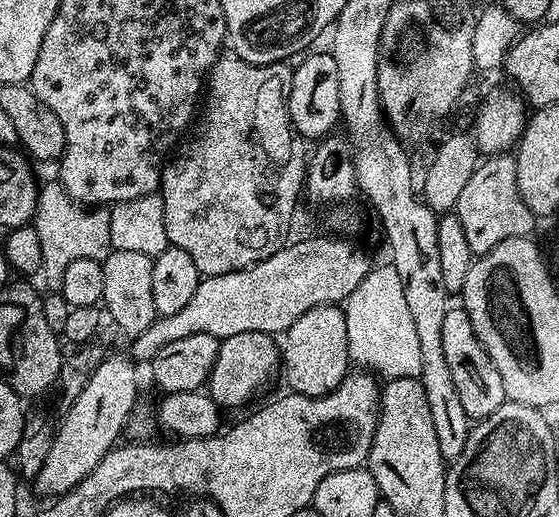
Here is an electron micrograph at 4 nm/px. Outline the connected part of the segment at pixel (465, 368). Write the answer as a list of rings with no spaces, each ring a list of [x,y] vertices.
[[[461,305],[451,306],[447,310],[440,341],[444,345],[448,369],[452,369],[452,381],[456,381],[456,393],[460,393],[464,413],[468,413],[474,421],[487,419],[489,415],[496,413],[496,409],[500,409],[500,405],[507,402],[504,381],[500,381],[496,365],[492,365],[488,353],[482,348],[482,343],[476,337],[476,329],[472,329],[472,321]]]

